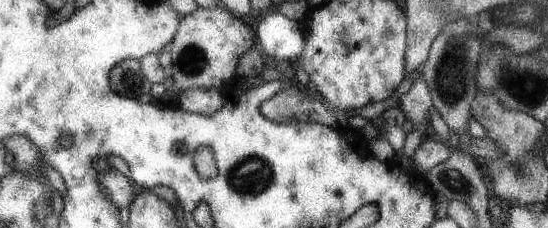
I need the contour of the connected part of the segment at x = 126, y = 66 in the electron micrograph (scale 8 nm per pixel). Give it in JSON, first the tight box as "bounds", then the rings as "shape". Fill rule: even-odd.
{"bounds":[109,59,153,98],"shape":[[[126,59],[112,68],[109,76],[111,89],[128,98],[138,98],[153,85],[141,71],[139,59]]]}

